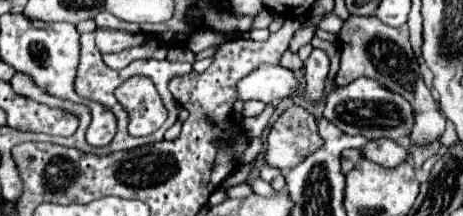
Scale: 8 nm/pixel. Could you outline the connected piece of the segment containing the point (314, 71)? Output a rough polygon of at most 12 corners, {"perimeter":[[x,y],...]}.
{"perimeter":[[313,48],[305,60],[305,96],[317,102],[329,74],[329,58]]}

